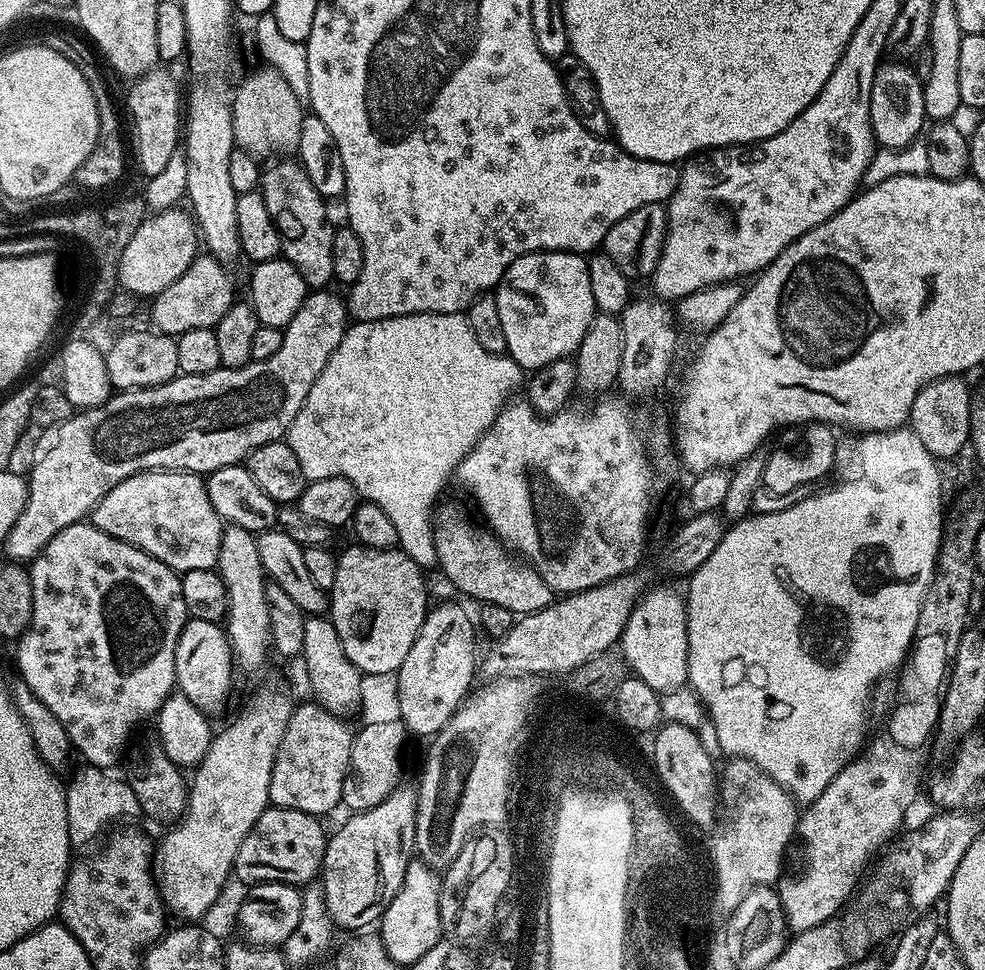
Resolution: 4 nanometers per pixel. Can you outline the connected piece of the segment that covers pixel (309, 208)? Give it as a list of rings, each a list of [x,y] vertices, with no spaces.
[[[299,163],[273,164],[276,164],[273,168],[263,169],[258,191],[264,196],[270,218],[276,220],[283,259],[289,260],[298,270],[298,274],[302,274],[309,289],[327,289],[333,283],[334,262],[330,259],[330,242],[334,228],[333,225],[328,225],[328,212],[324,209],[325,197],[320,196],[314,186],[310,186],[310,178],[306,178]]]

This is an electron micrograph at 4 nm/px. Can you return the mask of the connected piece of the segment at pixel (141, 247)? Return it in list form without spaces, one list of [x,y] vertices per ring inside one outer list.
[[[179,207],[167,208],[164,212],[153,211],[151,215],[140,221],[138,230],[134,230],[134,238],[122,250],[120,267],[118,269],[118,284],[121,289],[135,293],[139,298],[155,298],[159,292],[166,290],[191,266],[198,255],[198,229],[193,217],[187,211],[180,212]]]

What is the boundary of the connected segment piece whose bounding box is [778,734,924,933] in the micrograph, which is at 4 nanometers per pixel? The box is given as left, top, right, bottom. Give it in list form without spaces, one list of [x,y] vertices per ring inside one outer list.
[[[887,734],[876,736],[873,740],[871,737],[862,754],[851,760],[834,778],[834,782],[830,782],[830,786],[826,786],[826,790],[818,794],[816,801],[799,813],[798,840],[804,843],[804,869],[789,880],[781,879],[778,884],[787,927],[793,933],[822,926],[822,922],[833,919],[853,899],[868,859],[880,847],[883,849],[901,831],[900,823],[903,822],[904,815],[911,810],[912,803],[920,792],[920,779],[924,776],[924,760],[919,755],[921,753],[917,749],[900,746]]]

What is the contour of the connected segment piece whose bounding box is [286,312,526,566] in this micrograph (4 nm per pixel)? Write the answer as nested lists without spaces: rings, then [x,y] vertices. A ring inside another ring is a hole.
[[[423,312],[422,314],[410,314],[409,316],[395,316],[385,320],[361,320],[345,328],[342,342],[330,354],[326,366],[322,366],[322,374],[314,378],[314,386],[310,386],[310,394],[306,394],[306,402],[298,410],[294,422],[286,433],[286,442],[290,450],[298,457],[298,463],[302,466],[302,474],[308,480],[321,480],[322,478],[346,478],[356,487],[357,497],[363,498],[367,503],[377,504],[394,530],[398,530],[397,545],[401,552],[405,552],[414,562],[421,566],[436,564],[436,547],[434,546],[434,509],[441,499],[440,491],[444,483],[459,469],[460,463],[470,454],[473,446],[480,441],[482,434],[490,430],[490,426],[498,418],[501,410],[513,399],[512,391],[525,383],[526,376],[522,369],[505,354],[495,356],[490,350],[482,350],[474,330],[470,330],[470,322],[467,315],[459,312],[450,314],[434,314]]]

